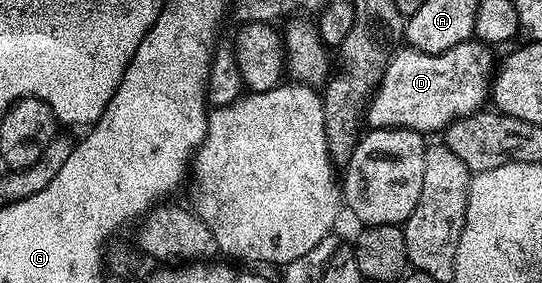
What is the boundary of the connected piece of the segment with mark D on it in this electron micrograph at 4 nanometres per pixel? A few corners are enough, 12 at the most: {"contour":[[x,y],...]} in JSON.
{"contour":[[478,41],[400,49],[366,108],[368,128],[442,132],[484,106]]}

